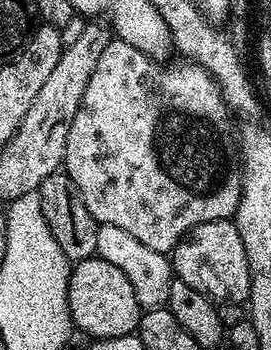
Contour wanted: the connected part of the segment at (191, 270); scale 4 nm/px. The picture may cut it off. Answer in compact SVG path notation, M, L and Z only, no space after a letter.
M229 219L196 225L174 246L172 266L176 278L192 289L200 289L215 301L245 304L250 298L250 266L238 227Z

